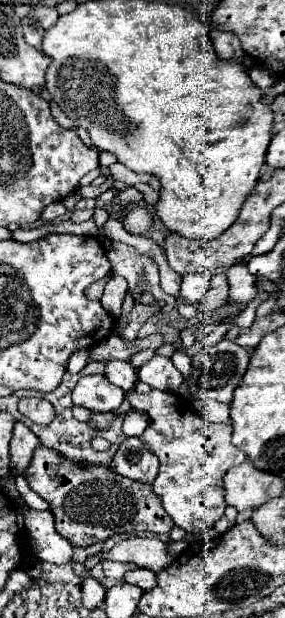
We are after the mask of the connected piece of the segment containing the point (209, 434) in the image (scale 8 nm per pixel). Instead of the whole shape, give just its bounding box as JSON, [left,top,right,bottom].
[130,392,246,534]

